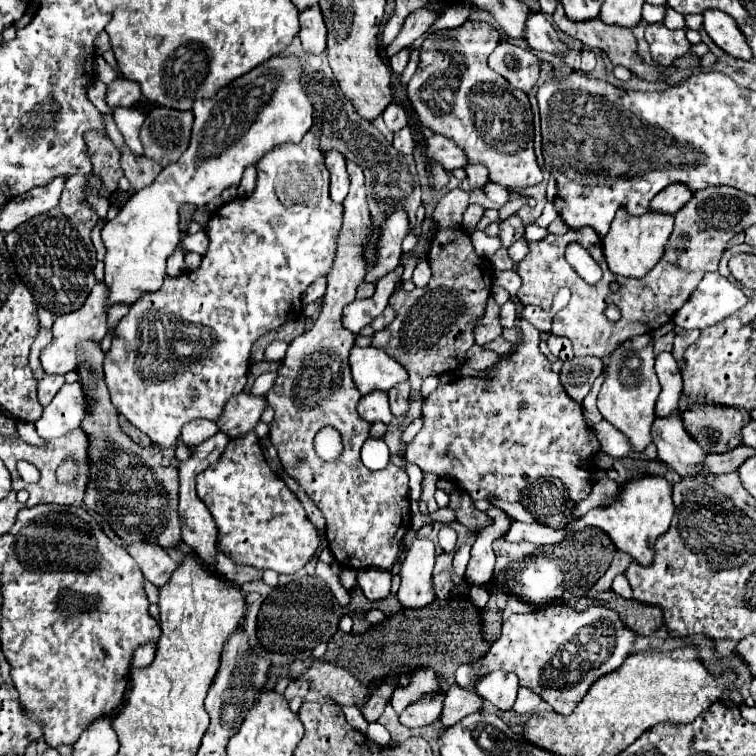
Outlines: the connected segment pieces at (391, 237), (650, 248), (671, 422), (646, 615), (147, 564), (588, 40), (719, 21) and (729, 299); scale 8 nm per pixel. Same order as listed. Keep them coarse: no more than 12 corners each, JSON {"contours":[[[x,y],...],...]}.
{"contours":[[[404,210],[382,224],[376,262],[364,282],[376,284],[398,266],[410,232]],[[618,212],[602,238],[608,268],[646,276],[664,256],[672,216]],[[678,414],[654,420],[658,460],[680,478],[712,476]],[[612,592],[572,602],[588,606],[612,608],[626,628],[650,636],[664,622],[660,608],[622,600]],[[146,540],[126,550],[156,588],[170,580],[178,564],[166,550]],[[562,6],[554,24],[614,66],[646,82],[664,82],[664,68],[638,56],[632,30],[586,20],[572,24]],[[706,10],[702,26],[718,48],[752,60],[746,38],[726,12]],[[706,272],[674,314],[680,328],[708,328],[746,306],[744,292]]]}

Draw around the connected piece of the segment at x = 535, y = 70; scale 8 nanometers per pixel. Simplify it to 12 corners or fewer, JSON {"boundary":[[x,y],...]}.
{"boundary":[[500,42],[488,66],[514,88],[530,92],[540,76],[538,58]]}

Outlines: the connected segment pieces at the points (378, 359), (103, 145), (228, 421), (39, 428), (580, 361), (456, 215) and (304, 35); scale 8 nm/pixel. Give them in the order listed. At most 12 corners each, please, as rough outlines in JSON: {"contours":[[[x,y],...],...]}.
{"contours":[[[352,348],[360,394],[388,392],[408,372],[378,348]],[[110,138],[86,140],[92,174],[110,196],[124,176]],[[232,396],[216,422],[230,440],[260,422],[264,396]],[[78,382],[64,384],[34,422],[50,440],[78,428],[86,400]],[[596,356],[566,360],[560,370],[566,394],[582,402],[604,362]],[[454,188],[434,210],[440,228],[460,228],[468,192]],[[318,6],[300,12],[306,52],[326,50],[326,26]]]}

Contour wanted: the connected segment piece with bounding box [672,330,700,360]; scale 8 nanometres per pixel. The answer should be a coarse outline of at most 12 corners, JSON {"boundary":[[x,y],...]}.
{"boundary":[[682,330],[674,340],[674,358],[680,360],[690,344],[699,336],[698,330]]}

